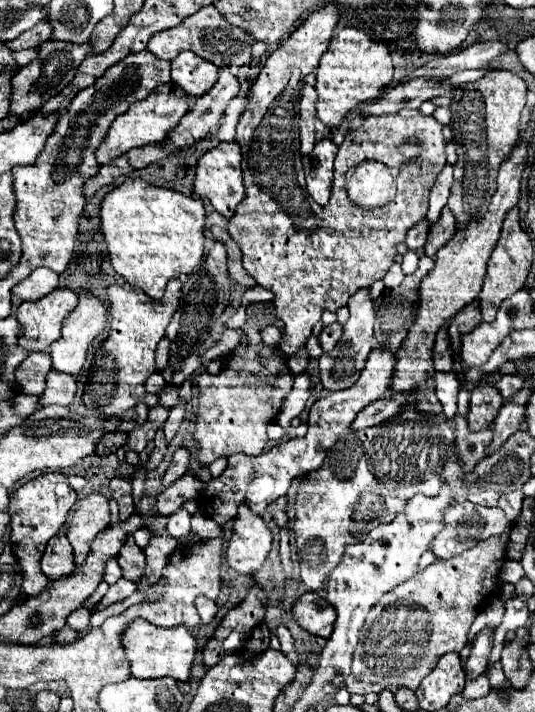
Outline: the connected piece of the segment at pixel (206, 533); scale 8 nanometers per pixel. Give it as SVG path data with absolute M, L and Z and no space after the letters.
M194 514L192 516L192 532L196 532L202 538L214 538L214 536L220 536L222 528L212 518L202 516L202 514Z

